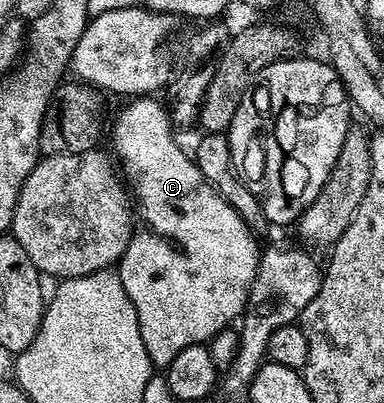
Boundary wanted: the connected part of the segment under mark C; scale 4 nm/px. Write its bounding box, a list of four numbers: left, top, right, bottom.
[116,97,262,369]

